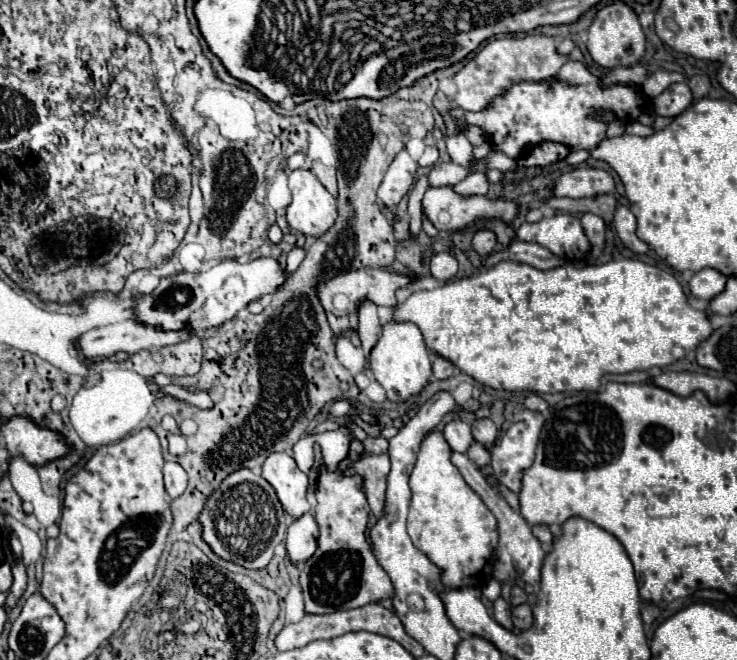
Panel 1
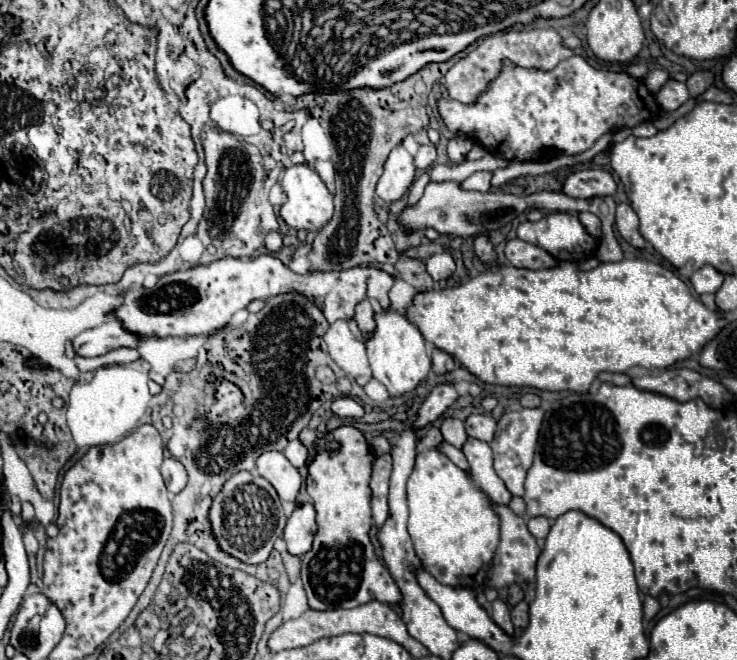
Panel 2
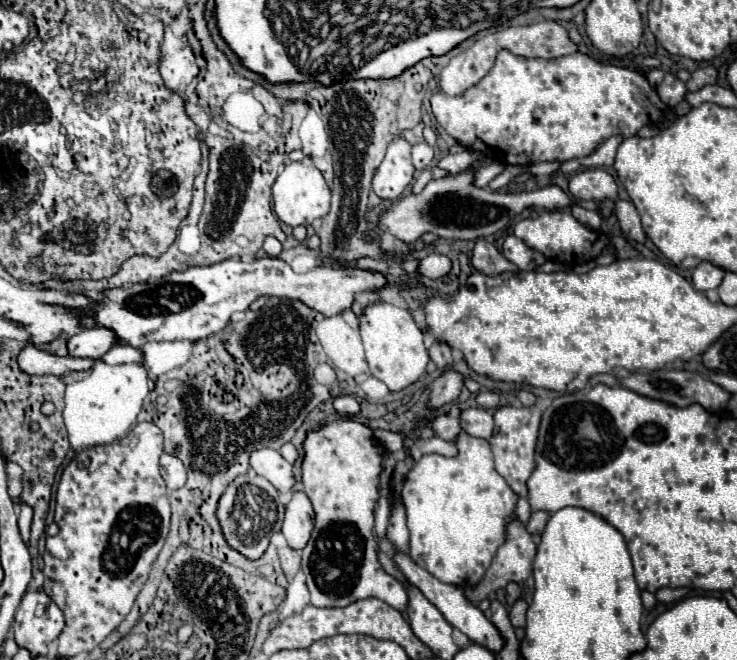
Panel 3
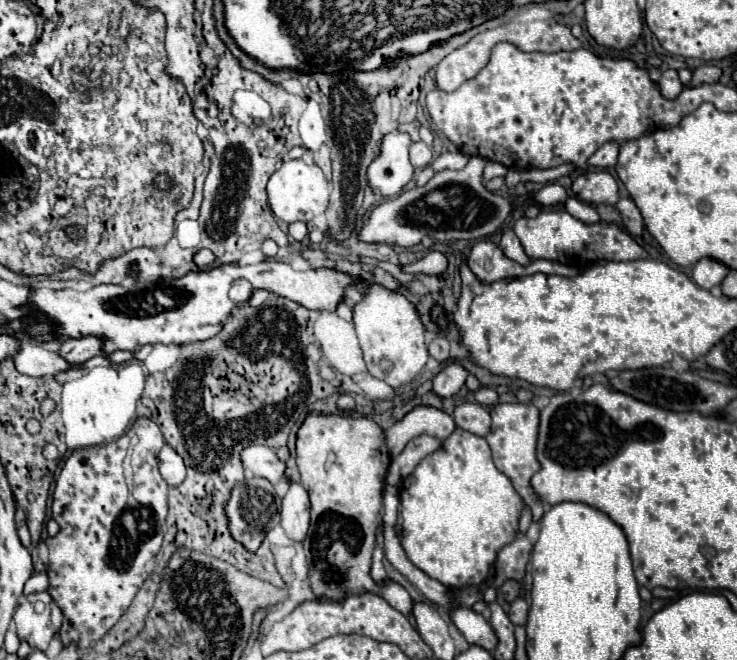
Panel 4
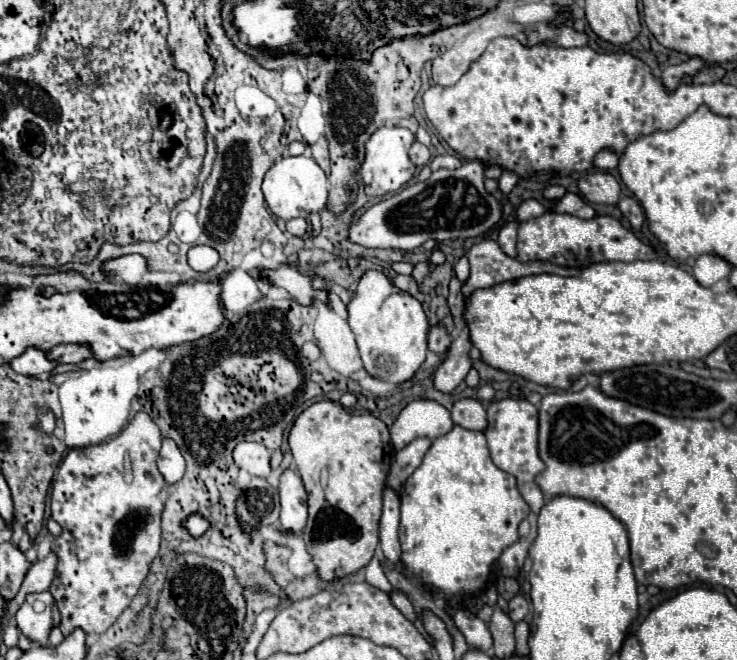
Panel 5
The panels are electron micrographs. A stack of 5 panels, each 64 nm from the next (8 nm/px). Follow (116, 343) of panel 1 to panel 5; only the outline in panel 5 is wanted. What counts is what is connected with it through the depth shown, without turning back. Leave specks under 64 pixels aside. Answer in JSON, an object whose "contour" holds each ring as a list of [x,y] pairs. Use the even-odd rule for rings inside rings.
{"contour":[[[58,344],[48,352],[48,358],[64,362],[64,364],[78,364],[92,356],[88,344]]]}

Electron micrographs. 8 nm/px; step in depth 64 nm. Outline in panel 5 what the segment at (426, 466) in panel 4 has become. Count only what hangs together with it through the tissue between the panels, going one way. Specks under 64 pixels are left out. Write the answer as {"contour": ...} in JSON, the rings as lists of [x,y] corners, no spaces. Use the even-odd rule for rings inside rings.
{"contour":[[[454,426],[446,436],[440,436],[440,438],[436,438],[432,442],[432,446],[426,452],[422,464],[416,468],[416,472],[406,480],[404,488],[400,490],[400,500],[402,500],[402,506],[400,506],[400,512],[402,512],[402,518],[400,518],[400,544],[402,544],[402,562],[406,566],[406,576],[416,576],[422,582],[432,584],[442,596],[458,596],[458,594],[476,594],[476,592],[480,592],[480,588],[486,584],[486,580],[488,580],[488,576],[492,572],[492,566],[498,560],[500,552],[506,546],[510,546],[510,544],[514,544],[518,540],[518,524],[520,524],[520,520],[524,520],[530,514],[528,504],[524,502],[524,498],[520,496],[520,492],[516,488],[516,480],[510,474],[506,474],[506,472],[502,472],[500,468],[494,466],[486,444],[487,441],[482,432]]]}

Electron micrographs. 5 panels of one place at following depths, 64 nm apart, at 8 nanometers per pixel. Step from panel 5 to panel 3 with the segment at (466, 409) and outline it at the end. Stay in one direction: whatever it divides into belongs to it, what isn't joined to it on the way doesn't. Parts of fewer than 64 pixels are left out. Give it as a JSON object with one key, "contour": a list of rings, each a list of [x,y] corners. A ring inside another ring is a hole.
{"contour":[[[484,408],[464,410],[462,416],[460,416],[460,424],[462,424],[462,430],[466,434],[476,436],[476,438],[484,438],[484,440],[488,440],[494,432],[494,418]]]}

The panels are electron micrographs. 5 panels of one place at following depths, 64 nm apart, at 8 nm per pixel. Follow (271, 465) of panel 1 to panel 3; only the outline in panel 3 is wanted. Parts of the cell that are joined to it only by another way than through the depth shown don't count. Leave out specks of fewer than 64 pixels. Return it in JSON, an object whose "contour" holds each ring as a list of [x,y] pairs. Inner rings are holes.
{"contour":[[[264,448],[250,454],[250,466],[258,476],[264,476],[272,482],[280,492],[292,492],[296,478],[292,472],[292,464],[282,458],[280,452]]]}

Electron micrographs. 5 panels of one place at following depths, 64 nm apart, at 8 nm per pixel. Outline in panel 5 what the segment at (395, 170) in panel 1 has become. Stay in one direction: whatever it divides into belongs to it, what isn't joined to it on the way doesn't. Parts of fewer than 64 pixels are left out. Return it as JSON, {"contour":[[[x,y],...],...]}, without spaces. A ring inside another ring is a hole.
{"contour":[[[384,126],[370,136],[370,140],[366,142],[366,160],[360,170],[366,184],[366,194],[370,198],[396,194],[400,188],[404,188],[412,180],[416,172],[416,166],[408,158],[408,150],[412,142],[414,142],[414,134],[400,126]]]}

